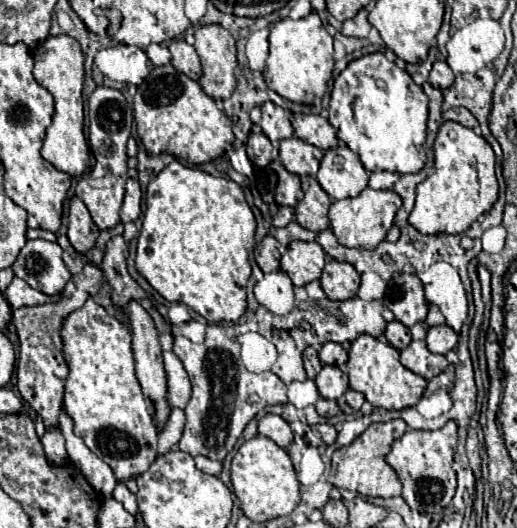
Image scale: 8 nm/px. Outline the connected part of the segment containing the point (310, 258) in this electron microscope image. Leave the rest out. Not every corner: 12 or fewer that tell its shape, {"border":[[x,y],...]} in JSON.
{"border":[[292,241],[280,267],[296,287],[322,275],[318,243]]}

